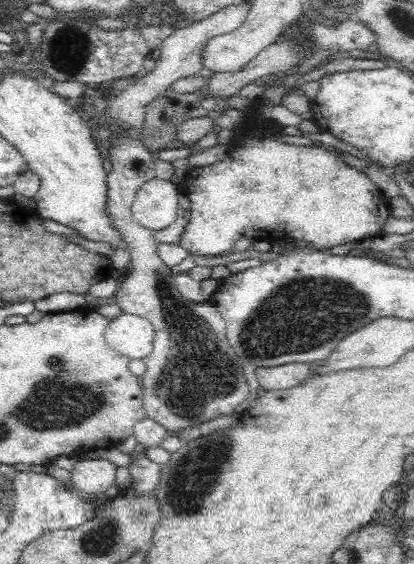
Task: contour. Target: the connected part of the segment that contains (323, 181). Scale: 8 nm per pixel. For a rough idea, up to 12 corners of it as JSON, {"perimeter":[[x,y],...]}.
{"perimeter":[[265,78],[226,160],[188,173],[191,258],[241,237],[330,249],[387,199],[339,151],[286,140]]}

